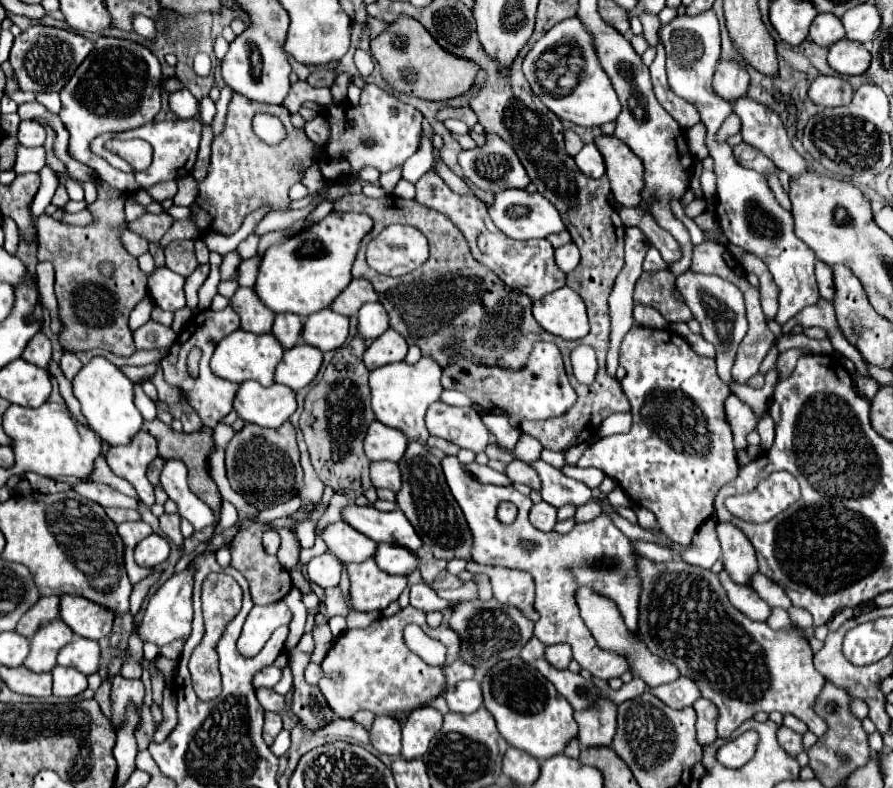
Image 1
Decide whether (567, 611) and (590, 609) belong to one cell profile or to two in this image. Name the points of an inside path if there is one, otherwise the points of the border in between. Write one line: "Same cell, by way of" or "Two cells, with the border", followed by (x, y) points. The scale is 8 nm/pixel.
Two cells, with the border (594, 637), (581, 619), (578, 603), (575, 601), (576, 590), (579, 587), (588, 586), (590, 590), (595, 590), (596, 594), (612, 599), (618, 608)

